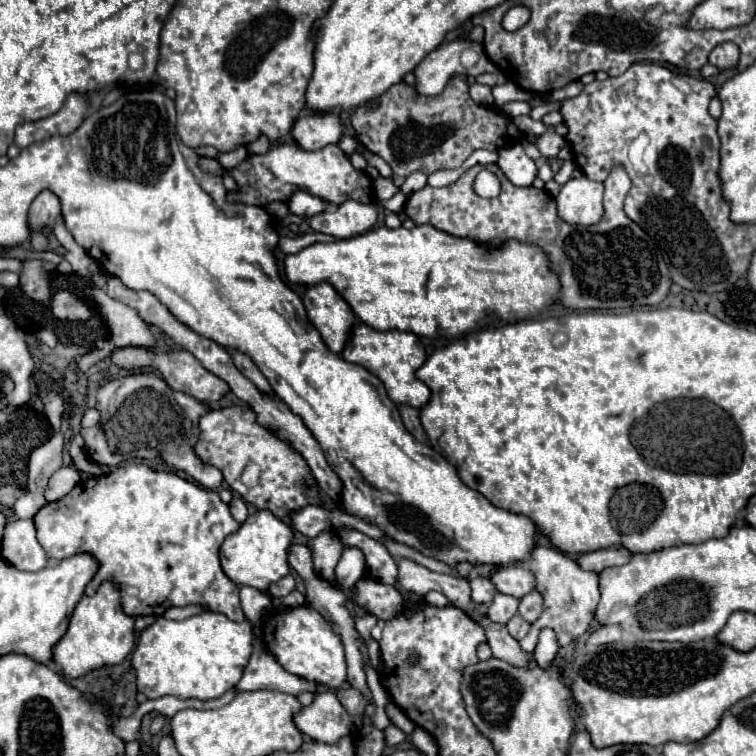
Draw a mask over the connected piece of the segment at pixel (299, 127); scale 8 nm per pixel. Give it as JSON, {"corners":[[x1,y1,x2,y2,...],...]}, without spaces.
{"corners":[[309,112,307,116,303,118,297,118,297,122,293,124,293,138,295,142,305,148,305,150,319,150,327,144,337,144,341,134,343,134,343,124,341,124,341,118,333,112]]}

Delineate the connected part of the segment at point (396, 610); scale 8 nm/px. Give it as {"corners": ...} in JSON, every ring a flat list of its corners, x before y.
{"corners":[[361,578,353,586,353,600,357,606,377,616,379,620,389,620,393,618,393,614,401,614,399,590,373,578,369,578,369,584,365,582,365,578]]}

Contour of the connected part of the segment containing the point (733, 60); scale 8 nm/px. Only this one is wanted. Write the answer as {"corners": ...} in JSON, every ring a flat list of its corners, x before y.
{"corners":[[723,42,721,46,715,46,709,54,709,64,721,68,721,70,729,70,735,68,739,62,741,50,737,50,737,44,733,42]]}

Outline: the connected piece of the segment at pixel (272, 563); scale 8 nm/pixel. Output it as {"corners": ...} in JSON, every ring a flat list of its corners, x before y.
{"corners":[[259,510,251,514,237,532,229,534,221,544,221,568,231,582,237,586,257,586,263,594,269,594,269,586,289,574,287,548,291,546,293,532,287,524,275,518,269,510]]}

